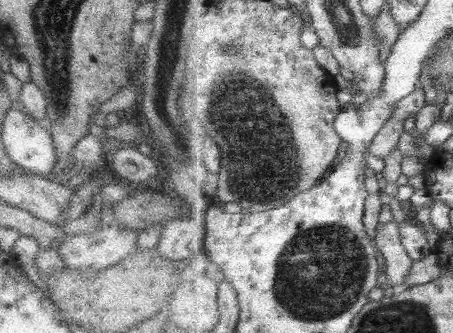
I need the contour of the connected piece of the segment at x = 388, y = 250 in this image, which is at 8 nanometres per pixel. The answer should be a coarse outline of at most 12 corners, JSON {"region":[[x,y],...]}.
{"region":[[401,223],[378,224],[375,240],[387,263],[387,280],[408,288],[414,260]]}

